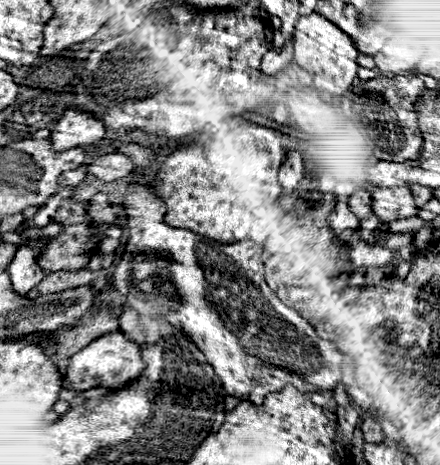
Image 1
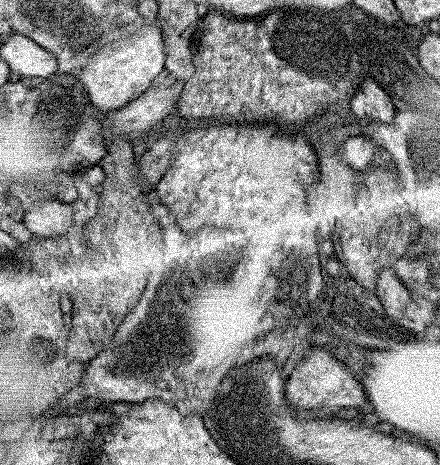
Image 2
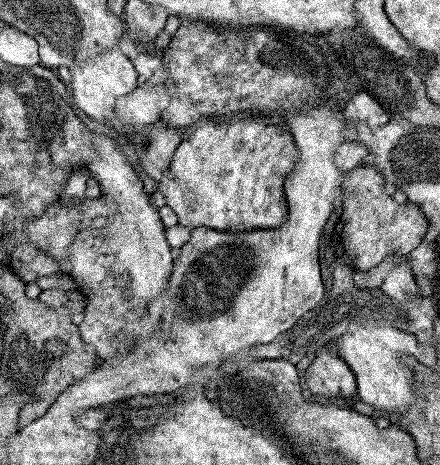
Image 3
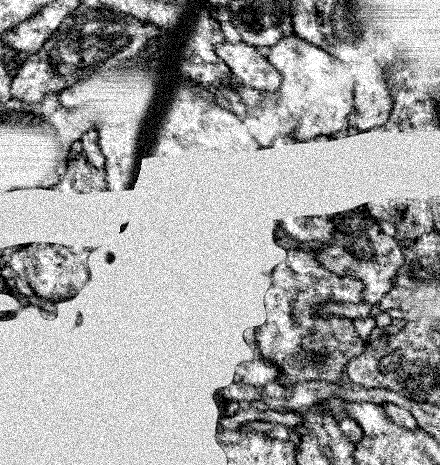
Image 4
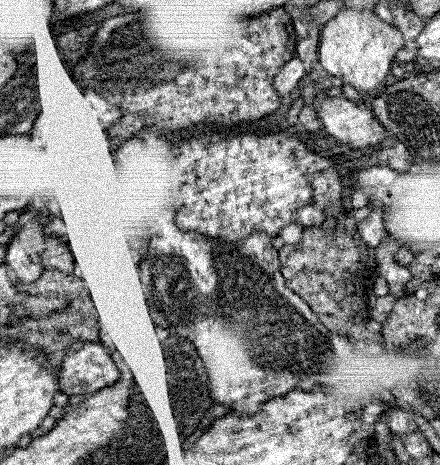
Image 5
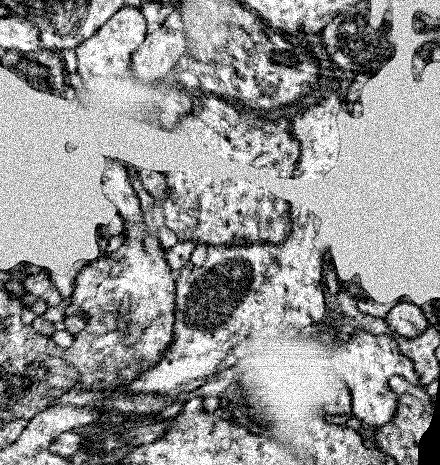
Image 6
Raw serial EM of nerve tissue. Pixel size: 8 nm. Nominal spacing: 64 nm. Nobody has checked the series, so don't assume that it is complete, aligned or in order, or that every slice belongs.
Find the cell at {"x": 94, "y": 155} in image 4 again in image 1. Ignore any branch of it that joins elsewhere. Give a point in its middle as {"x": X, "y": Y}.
{"x": 113, "y": 167}

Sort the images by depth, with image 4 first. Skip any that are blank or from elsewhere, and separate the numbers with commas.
4, 6, 3, 2, 1, 5

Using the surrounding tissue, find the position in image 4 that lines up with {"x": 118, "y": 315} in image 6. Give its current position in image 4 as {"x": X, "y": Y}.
{"x": 323, "y": 311}

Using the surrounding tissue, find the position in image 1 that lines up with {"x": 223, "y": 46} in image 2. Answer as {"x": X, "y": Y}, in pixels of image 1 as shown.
{"x": 239, "y": 35}

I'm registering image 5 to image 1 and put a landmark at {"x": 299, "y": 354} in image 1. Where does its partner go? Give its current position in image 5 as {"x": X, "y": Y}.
{"x": 309, "y": 351}

